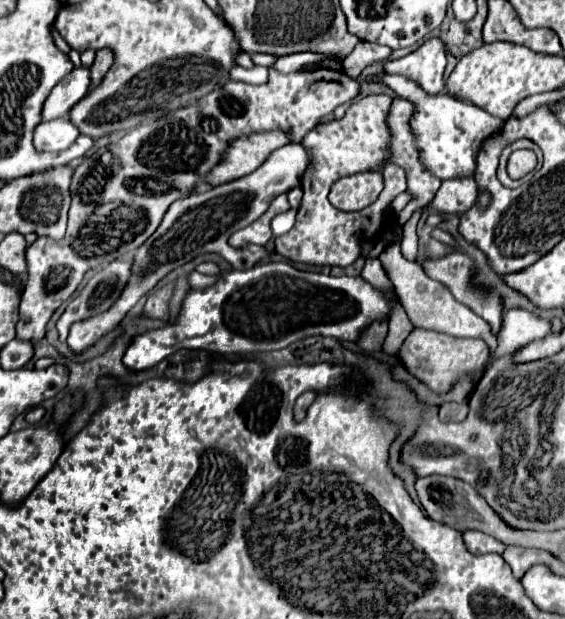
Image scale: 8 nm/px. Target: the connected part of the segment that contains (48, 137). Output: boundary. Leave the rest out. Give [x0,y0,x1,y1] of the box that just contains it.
[34,118,80,152]

